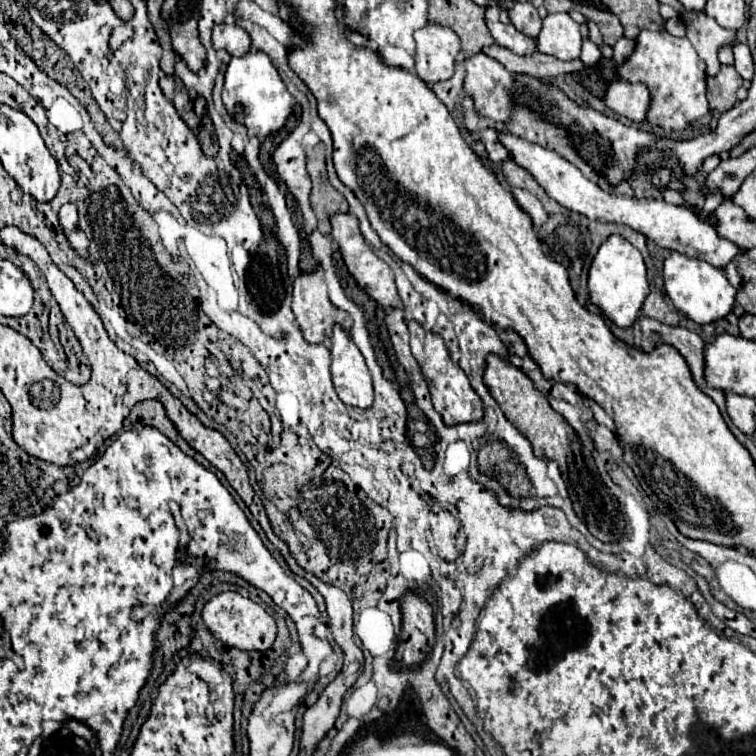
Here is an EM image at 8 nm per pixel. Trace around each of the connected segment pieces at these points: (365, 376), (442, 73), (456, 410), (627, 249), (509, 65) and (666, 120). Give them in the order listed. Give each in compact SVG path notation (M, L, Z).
M341 326L333 328L331 356L331 376L339 400L347 406L367 410L373 404L371 374L365 366L361 352Z
M435 22L423 26L415 34L415 72L427 82L443 82L453 76L453 62L459 52L459 38L453 30L443 28Z
M415 320L409 322L409 334L411 334L411 352L421 366L423 378L427 380L427 386L429 386L429 392L431 392L433 406L441 414L445 426L479 422L483 418L483 402L475 394L475 390L471 388L465 372L451 362L449 352L445 348L445 342L441 340L441 336L433 334L433 332L425 332L423 326L417 324Z
M613 234L601 244L589 268L589 296L591 302L619 328L631 328L649 294L649 282L641 252L625 238Z
M499 44L493 46L485 46L483 54L499 60L501 64L505 64L505 68L509 72L517 72L517 74L531 74L537 78L549 78L549 76L559 76L559 74L567 74L567 72L577 72L583 70L585 64L581 60L571 60L571 62L563 62L557 60L553 56L547 54L527 54L527 56L519 56Z
M641 30L635 40L633 54L619 66L619 80L641 82L649 88L649 110L647 122L663 128L665 132L683 130L685 126L697 122L709 114L707 102L707 74L705 62L697 56L695 48L687 38L671 36L669 32Z

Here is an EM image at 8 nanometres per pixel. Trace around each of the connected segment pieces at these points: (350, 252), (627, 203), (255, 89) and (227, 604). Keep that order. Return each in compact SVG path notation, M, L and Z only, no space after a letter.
M333 214L331 216L331 236L333 240L337 242L339 246L339 252L343 254L343 260L345 260L345 266L349 270L349 274L357 280L359 288L363 292L367 292L373 300L377 300L383 308L403 308L403 302L397 294L397 288L395 288L395 280L393 280L393 270L373 254L373 250L365 244L363 236L361 236L361 230L359 230L359 222L353 214Z
M497 130L499 142L509 150L509 156L523 166L525 170L529 170L533 174L533 178L537 178L537 182L543 186L543 190L557 200L561 206L579 212L591 220L603 220L603 222L621 222L631 226L637 232L643 232L647 238L655 240L661 248L669 248L669 250L677 250L685 256L691 258L699 258L709 262L715 268L725 268L727 262L737 256L741 252L741 248L733 246L733 242L719 238L715 228L707 222L701 222L689 208L685 206L675 206L675 204L667 204L665 200L637 200L637 198L627 198L627 196L613 196L613 194L605 194L597 184L589 182L579 168L575 168L573 164L569 164L567 160L563 160L559 154L555 154L553 150L547 150L539 144L527 142L525 138L519 138L511 132L505 130Z
M251 50L241 58L231 58L225 72L225 86L221 98L231 118L243 124L249 136L255 136L259 140L265 140L269 134L281 130L293 108L293 96L287 92L269 56L261 50Z
M223 592L211 598L203 608L203 620L215 638L219 638L225 644L233 644L239 650L265 652L271 648L277 634L275 620L259 604L251 602L249 598L243 598L237 592Z

